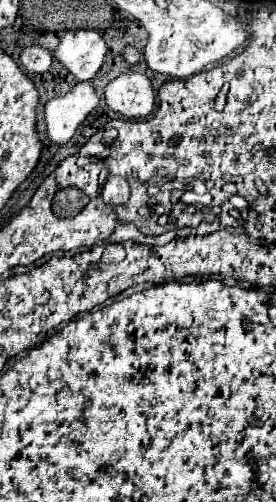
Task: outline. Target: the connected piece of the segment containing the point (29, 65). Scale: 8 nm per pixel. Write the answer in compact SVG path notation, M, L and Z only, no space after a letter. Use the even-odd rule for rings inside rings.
M42 46L27 47L22 53L20 62L22 67L33 74L43 74L50 69L52 64L52 54Z

